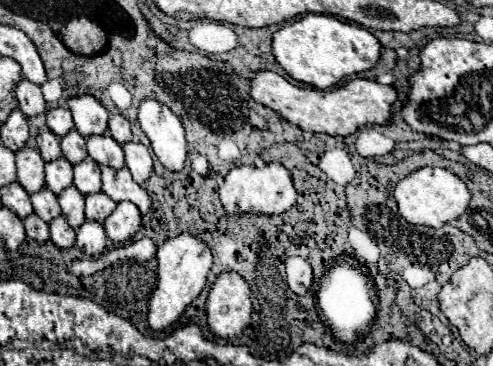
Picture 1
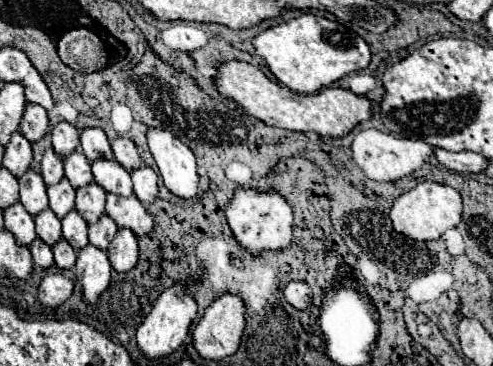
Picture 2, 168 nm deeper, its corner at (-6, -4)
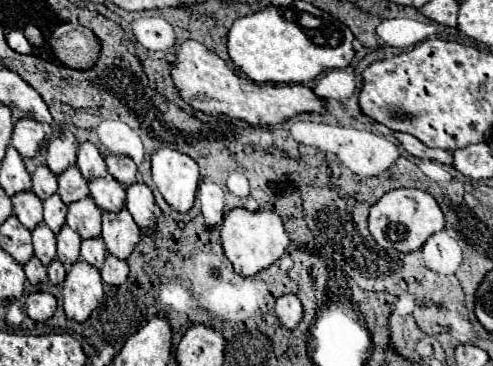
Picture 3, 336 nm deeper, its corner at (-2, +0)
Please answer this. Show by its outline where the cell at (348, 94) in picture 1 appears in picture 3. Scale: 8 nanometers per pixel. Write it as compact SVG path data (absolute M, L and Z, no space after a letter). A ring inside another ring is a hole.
M186 39L176 47L174 61L170 63L170 77L180 97L194 109L208 115L228 115L232 119L246 121L250 125L278 125L298 113L324 113L324 103L318 97L310 97L310 89L304 85L274 85L254 83L246 75L234 73L216 53L208 51L202 43Z

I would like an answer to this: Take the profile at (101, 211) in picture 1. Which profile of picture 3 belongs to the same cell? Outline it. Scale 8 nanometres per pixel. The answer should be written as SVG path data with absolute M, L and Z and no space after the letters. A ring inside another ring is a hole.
M96 237L94 241L82 241L82 249L80 249L80 259L86 261L88 265L102 269L102 263L106 259L106 249L102 245L102 239Z

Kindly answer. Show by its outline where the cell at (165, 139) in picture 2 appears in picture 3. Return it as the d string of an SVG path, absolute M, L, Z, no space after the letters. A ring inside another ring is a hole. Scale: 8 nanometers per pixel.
M158 149L152 155L152 179L174 211L188 213L192 209L200 181L194 159L174 149Z

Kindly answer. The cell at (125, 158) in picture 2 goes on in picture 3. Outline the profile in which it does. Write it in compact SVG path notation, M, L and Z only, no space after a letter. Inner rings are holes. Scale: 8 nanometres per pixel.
M108 155L106 157L106 167L108 167L108 173L120 181L120 185L128 187L128 185L134 185L138 181L138 169L136 169L136 163L130 159L130 157L116 157L116 155Z

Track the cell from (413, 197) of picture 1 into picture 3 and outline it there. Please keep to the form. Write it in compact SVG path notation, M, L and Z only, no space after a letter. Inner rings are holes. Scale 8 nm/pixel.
M394 189L384 193L370 209L368 215L368 231L372 239L382 249L396 249L400 253L418 251L424 241L444 229L444 215L438 209L438 203L430 193L422 189Z

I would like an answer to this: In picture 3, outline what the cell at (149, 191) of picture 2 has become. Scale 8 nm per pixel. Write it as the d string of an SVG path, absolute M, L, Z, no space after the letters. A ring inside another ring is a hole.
M134 183L126 187L126 209L130 211L142 233L154 233L154 195L144 183Z

